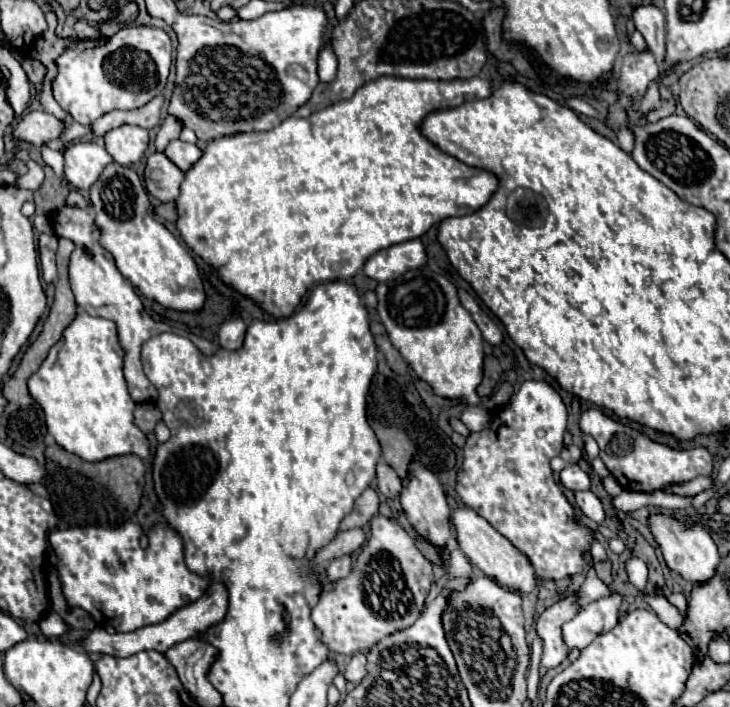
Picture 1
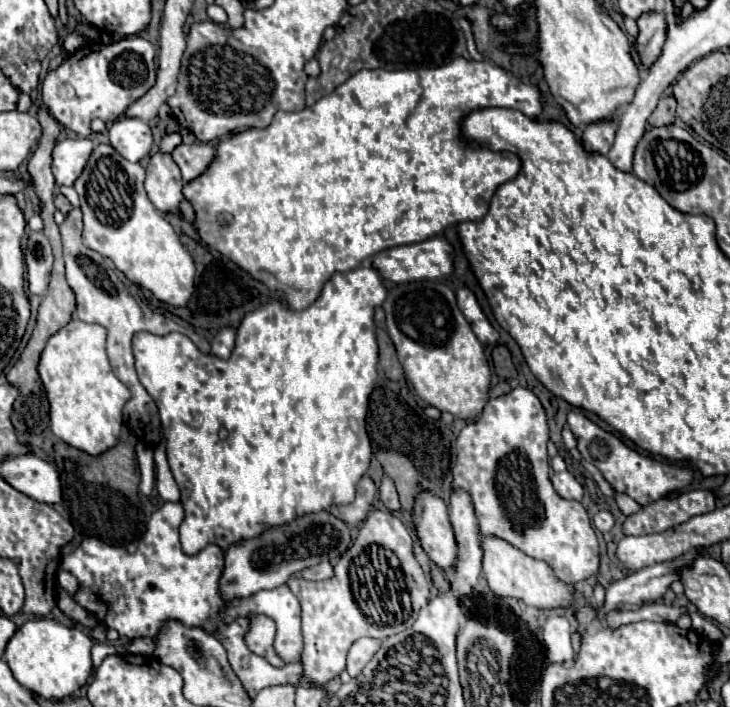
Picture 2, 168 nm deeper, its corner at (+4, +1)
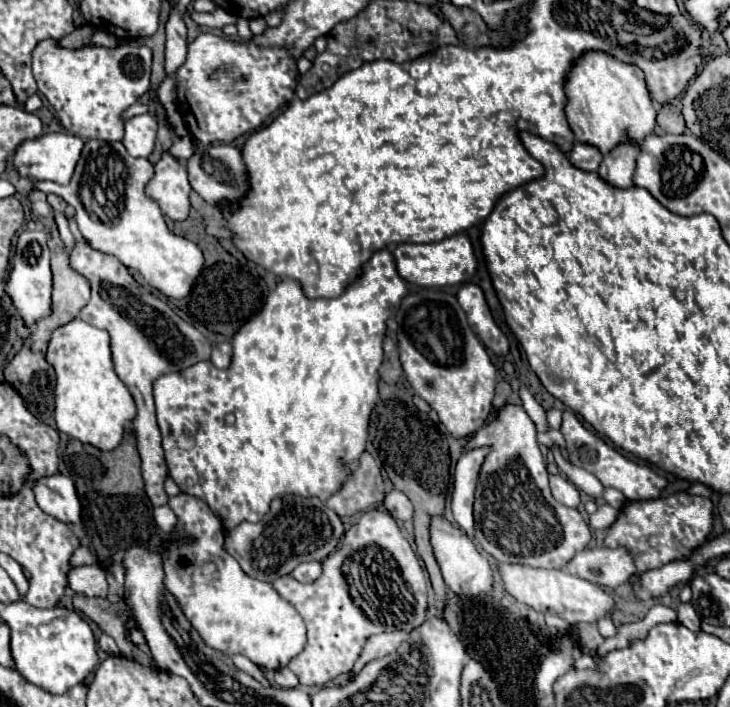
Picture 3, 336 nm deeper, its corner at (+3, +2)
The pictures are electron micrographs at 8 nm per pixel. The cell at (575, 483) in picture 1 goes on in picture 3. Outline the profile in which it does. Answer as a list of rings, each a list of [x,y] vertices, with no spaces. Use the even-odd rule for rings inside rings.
[[[551,475],[549,477],[549,483],[551,483],[551,493],[553,497],[567,505],[567,507],[577,507],[581,503],[581,495],[579,495],[579,489],[563,475]]]

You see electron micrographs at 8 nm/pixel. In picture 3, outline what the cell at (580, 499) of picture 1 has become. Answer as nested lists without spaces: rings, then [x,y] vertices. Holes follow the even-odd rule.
[[[599,503],[599,509],[591,515],[589,525],[593,529],[609,529],[615,523],[617,515],[619,515],[619,511],[613,509],[609,503]]]

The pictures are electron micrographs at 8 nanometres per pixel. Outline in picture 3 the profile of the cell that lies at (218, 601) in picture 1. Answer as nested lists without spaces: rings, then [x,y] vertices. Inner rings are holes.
[[[287,495],[271,503],[269,513],[259,523],[243,523],[225,533],[225,549],[231,553],[241,569],[259,581],[273,583],[275,579],[289,575],[299,563],[323,561],[333,553],[343,537],[343,523],[339,515],[329,509],[317,497],[305,499]]]

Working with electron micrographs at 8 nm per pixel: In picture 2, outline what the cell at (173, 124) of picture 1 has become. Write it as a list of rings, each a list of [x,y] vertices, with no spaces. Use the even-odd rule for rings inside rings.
[[[164,134],[162,142],[160,142],[160,150],[162,152],[172,152],[180,144],[182,144],[182,138],[178,134]]]

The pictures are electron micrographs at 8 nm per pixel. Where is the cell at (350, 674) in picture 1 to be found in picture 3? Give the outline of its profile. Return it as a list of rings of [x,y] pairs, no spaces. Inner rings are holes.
[[[403,631],[379,633],[379,635],[369,637],[367,643],[365,643],[365,647],[363,647],[363,651],[361,651],[361,655],[359,655],[359,659],[355,661],[351,673],[357,675],[369,661],[385,657],[387,653],[393,653],[401,645],[401,641],[405,641],[405,639],[407,639],[407,633],[403,633]]]

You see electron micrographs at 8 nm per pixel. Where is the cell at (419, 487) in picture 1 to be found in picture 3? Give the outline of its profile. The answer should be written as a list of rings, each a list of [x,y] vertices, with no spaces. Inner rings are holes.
[[[435,515],[431,519],[429,533],[431,533],[431,547],[433,547],[433,553],[435,553],[435,559],[437,559],[439,567],[441,567],[445,585],[453,593],[457,593],[461,597],[475,597],[475,595],[483,595],[483,593],[491,591],[491,585],[493,585],[491,565],[477,551],[475,543],[459,527],[455,527],[453,523],[449,523],[445,517]]]

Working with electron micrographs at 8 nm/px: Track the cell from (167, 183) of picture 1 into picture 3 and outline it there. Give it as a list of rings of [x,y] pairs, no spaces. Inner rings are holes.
[[[165,151],[157,161],[155,175],[147,183],[145,193],[169,219],[183,221],[189,215],[191,187],[187,181],[187,171],[169,151]]]

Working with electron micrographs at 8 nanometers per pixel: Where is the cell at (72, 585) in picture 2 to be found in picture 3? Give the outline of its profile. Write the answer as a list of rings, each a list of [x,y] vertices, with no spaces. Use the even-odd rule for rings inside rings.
[[[99,565],[91,567],[75,567],[67,575],[67,585],[85,597],[105,597],[107,595],[107,579],[105,571]]]

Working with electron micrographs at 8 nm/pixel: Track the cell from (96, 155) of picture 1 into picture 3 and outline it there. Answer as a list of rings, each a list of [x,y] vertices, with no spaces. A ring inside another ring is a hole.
[[[47,133],[41,135],[33,141],[25,141],[23,145],[19,145],[19,149],[15,151],[15,167],[19,171],[19,175],[23,177],[31,177],[37,181],[55,181],[65,185],[67,181],[71,181],[71,175],[75,171],[75,165],[79,161],[81,149],[83,149],[85,141],[81,137],[75,137],[71,133]]]

